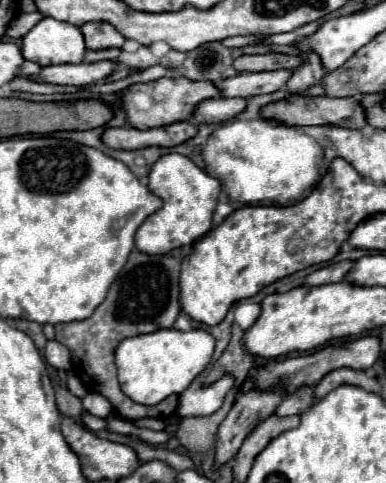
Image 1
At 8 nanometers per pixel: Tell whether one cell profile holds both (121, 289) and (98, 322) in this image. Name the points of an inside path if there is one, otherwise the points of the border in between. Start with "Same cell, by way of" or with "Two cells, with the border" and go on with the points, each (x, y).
Same cell, by way of (112, 304)

